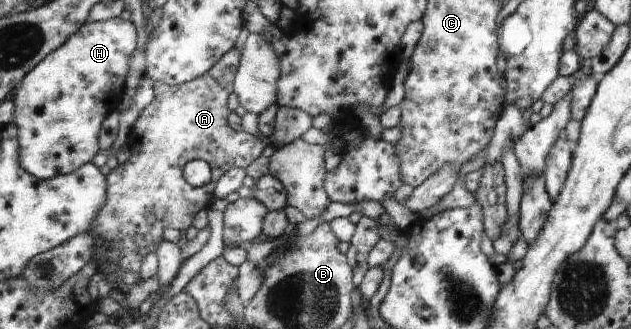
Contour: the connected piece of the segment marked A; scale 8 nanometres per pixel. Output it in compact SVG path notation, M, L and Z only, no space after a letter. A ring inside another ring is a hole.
M231 48L209 72L185 84L170 86L152 82L154 99L139 112L127 141L131 155L106 175L107 201L93 227L86 231L94 241L97 271L104 273L117 289L126 291L140 283L142 259L155 252L164 240L162 217L181 219L175 225L179 229L183 223L189 227L197 213L209 207L217 179L231 167L245 169L261 155L265 147L261 139L255 145L253 135L237 133L227 125L227 97L240 63L240 51ZM193 159L207 161L211 169L211 180L200 187L191 186L183 177L184 165ZM145 209L152 213L155 223L145 221Z

